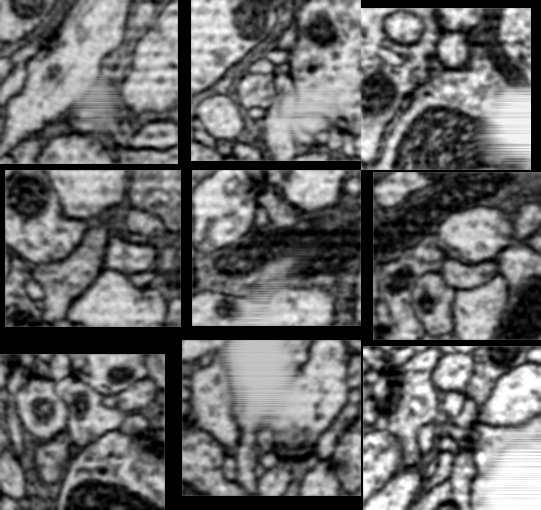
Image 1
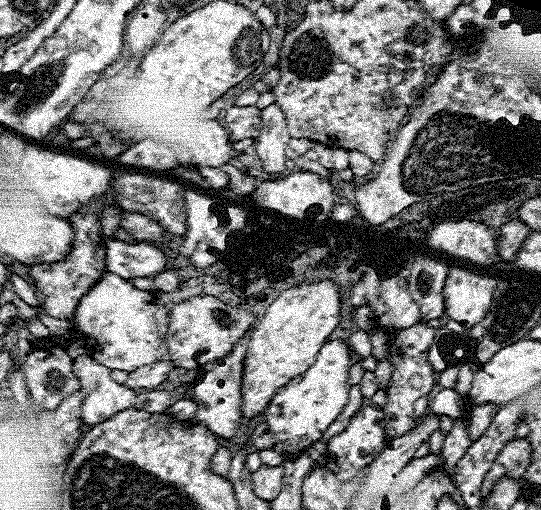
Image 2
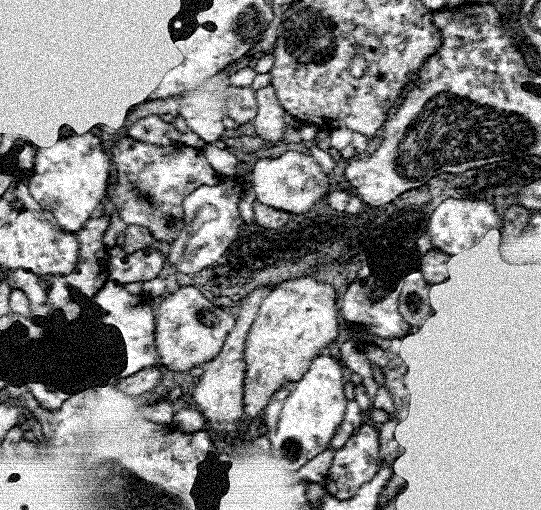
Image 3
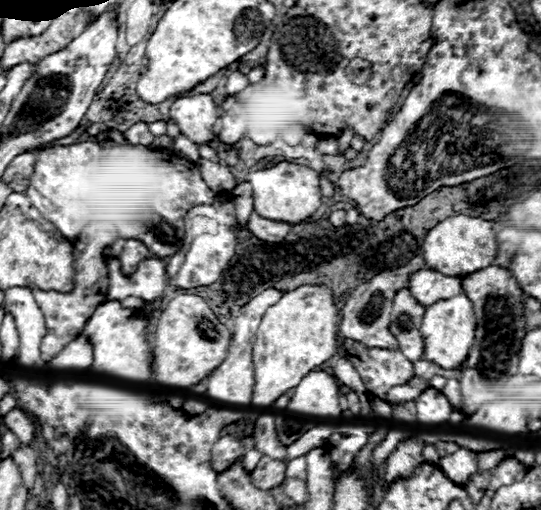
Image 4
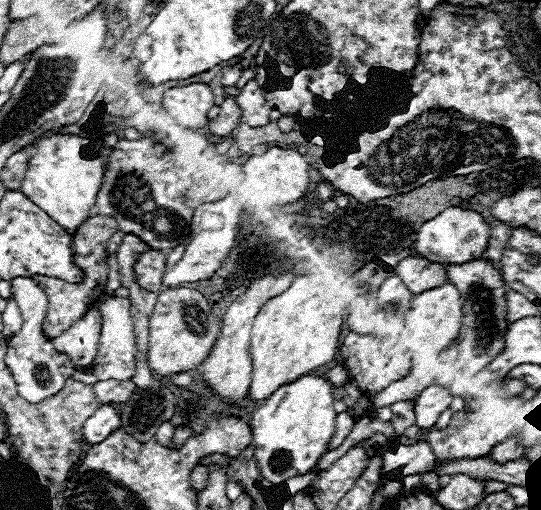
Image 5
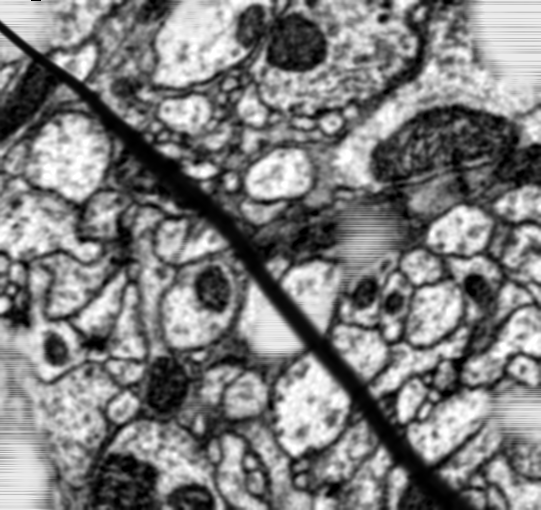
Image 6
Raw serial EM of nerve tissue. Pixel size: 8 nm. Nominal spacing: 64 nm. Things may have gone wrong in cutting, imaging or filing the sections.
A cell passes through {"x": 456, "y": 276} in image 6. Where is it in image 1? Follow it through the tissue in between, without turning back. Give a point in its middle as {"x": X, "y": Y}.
{"x": 539, "y": 294}

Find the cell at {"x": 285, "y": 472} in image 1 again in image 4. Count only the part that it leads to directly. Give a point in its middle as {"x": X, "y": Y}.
{"x": 267, "y": 474}

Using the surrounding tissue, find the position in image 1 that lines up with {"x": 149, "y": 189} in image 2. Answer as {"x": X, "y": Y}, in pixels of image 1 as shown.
{"x": 152, "y": 188}

